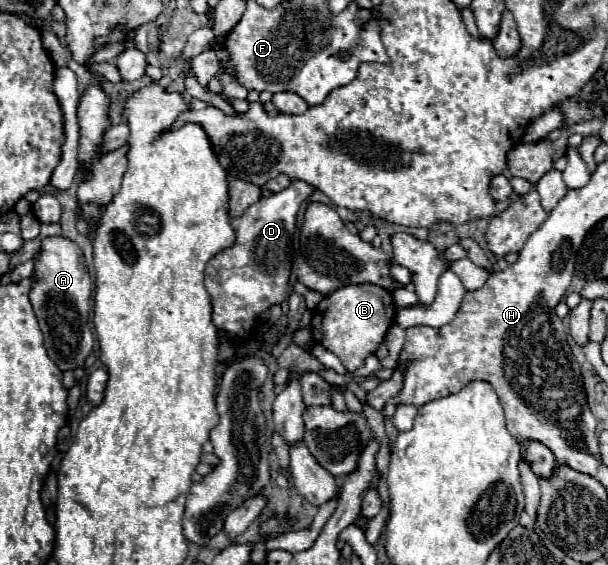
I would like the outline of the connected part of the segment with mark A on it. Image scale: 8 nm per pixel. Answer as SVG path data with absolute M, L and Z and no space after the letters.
M64 235L46 237L40 243L40 253L34 257L30 303L44 333L44 345L48 357L62 369L76 369L84 365L84 359L92 351L94 335L88 327L92 281L84 265L80 247Z

